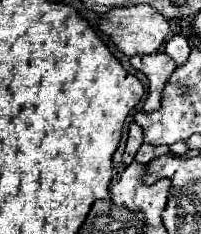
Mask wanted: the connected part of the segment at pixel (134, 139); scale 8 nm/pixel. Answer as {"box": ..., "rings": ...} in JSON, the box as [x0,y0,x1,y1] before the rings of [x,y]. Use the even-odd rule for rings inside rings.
{"box":[123,123,143,165],"rings":[[[137,123],[129,125],[129,137],[127,137],[127,147],[123,153],[123,163],[129,165],[135,157],[135,153],[139,151],[139,147],[143,145],[143,129]]]}

